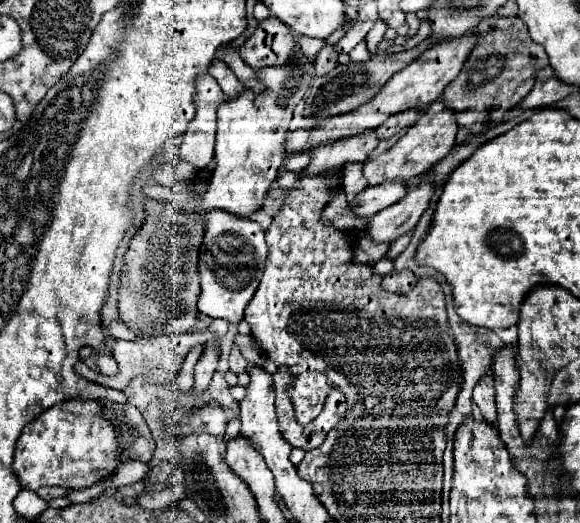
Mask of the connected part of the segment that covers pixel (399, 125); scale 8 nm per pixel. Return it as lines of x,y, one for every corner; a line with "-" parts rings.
404,110
404,112
398,112
398,114
392,114
388,116
388,120
376,128
376,134
380,138
388,138
388,136
394,136
394,134
402,134
406,128
410,128
412,124
416,124
416,120
420,118
420,110

